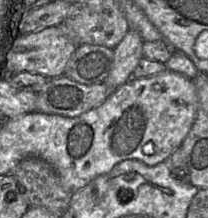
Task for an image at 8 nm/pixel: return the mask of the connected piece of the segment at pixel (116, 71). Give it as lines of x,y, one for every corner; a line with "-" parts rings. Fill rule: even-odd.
129,29
121,42
113,49
114,59
111,69
103,81
110,94
132,78
134,69
143,58
143,43
144,40
140,34

